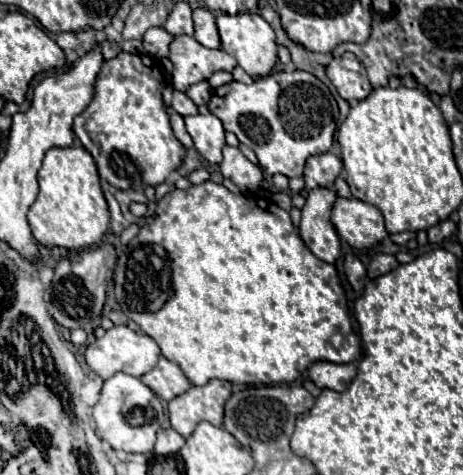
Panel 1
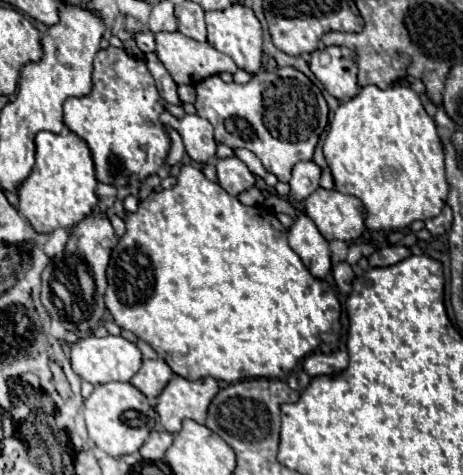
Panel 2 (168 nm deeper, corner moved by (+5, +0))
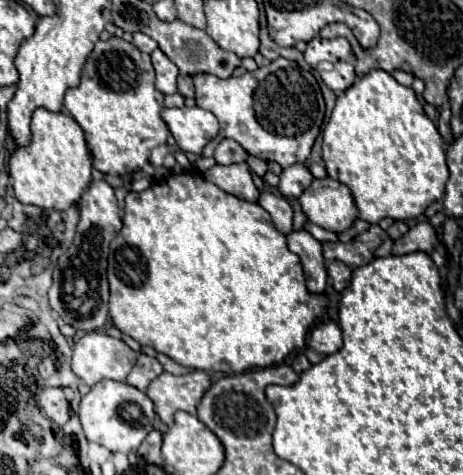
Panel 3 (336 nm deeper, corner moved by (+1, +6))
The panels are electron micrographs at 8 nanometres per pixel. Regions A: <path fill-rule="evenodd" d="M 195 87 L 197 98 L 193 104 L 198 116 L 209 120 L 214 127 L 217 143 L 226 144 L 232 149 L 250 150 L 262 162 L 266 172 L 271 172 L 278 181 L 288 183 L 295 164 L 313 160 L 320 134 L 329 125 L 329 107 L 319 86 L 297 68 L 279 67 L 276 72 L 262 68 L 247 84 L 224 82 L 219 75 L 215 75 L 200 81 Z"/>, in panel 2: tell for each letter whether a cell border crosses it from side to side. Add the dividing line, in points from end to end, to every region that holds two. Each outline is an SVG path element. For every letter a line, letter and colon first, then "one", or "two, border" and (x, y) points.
A: one

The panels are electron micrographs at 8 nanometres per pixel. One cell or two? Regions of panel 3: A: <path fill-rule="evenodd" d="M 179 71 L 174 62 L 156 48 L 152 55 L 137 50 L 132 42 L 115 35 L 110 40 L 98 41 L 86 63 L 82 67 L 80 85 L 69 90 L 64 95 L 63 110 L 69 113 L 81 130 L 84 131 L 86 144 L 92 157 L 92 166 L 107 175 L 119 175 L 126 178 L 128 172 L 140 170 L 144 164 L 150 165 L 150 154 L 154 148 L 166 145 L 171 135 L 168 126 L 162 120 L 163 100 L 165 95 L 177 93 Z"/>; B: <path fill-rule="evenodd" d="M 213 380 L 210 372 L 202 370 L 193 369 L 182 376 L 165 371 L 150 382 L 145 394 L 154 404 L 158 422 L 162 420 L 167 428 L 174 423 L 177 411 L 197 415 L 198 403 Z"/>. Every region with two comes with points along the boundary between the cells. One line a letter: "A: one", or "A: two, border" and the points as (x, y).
A: two, border (151, 55), (150, 60), (154, 69), (154, 86), (165, 94)
B: one

